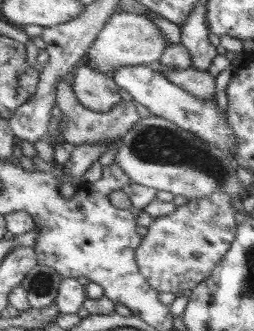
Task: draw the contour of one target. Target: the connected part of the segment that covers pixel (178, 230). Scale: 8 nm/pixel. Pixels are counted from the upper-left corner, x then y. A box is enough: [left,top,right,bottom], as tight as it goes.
[134,193,236,295]

